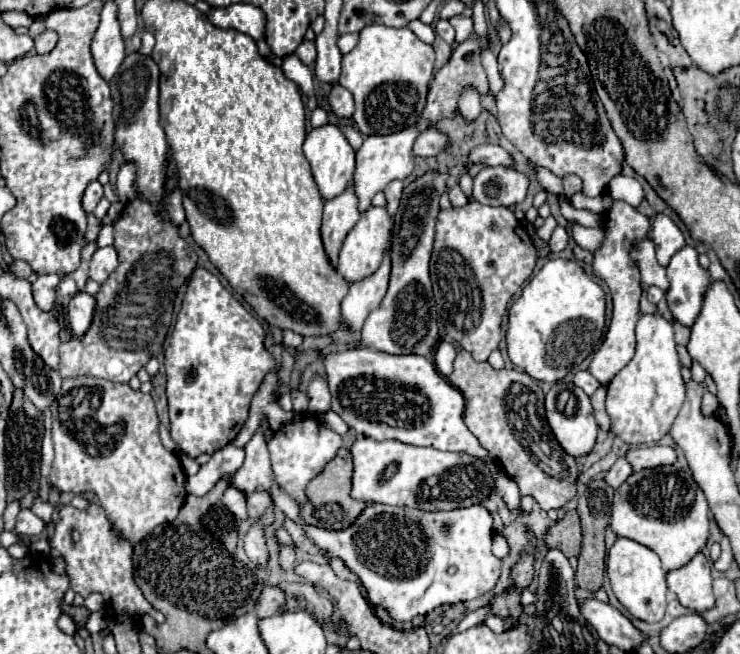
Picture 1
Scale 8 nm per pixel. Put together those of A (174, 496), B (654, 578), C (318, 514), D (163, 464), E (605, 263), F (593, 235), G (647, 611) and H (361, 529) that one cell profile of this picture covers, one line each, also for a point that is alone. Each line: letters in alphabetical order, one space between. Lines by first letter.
A D
B G
C
E
F
H

